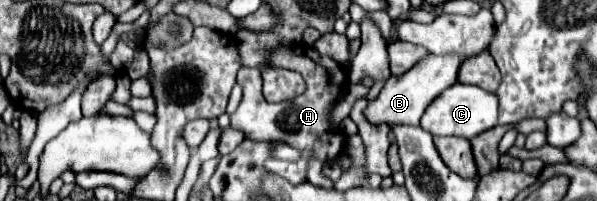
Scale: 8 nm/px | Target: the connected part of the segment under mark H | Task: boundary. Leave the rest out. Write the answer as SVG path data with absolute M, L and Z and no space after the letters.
M305 44L273 50L267 66L269 68L281 66L287 70L301 72L307 82L307 90L289 102L271 104L261 94L261 84L263 84L261 72L263 72L265 64L257 66L257 68L241 68L237 74L237 84L241 84L241 88L243 88L243 98L237 106L237 110L231 114L231 124L235 128L243 130L249 140L279 140L279 142L285 142L293 148L299 148L303 152L303 158L299 162L287 164L281 160L271 160L269 172L283 176L291 184L301 184L307 180L309 156L315 156L321 162L329 162L329 160L335 160L343 152L345 136L339 132L329 132L331 130L329 112L331 112L333 104L337 102L337 98L343 94L347 78L345 78L343 68L335 60L329 60L325 56L317 56L317 50L311 46L305 46Z

